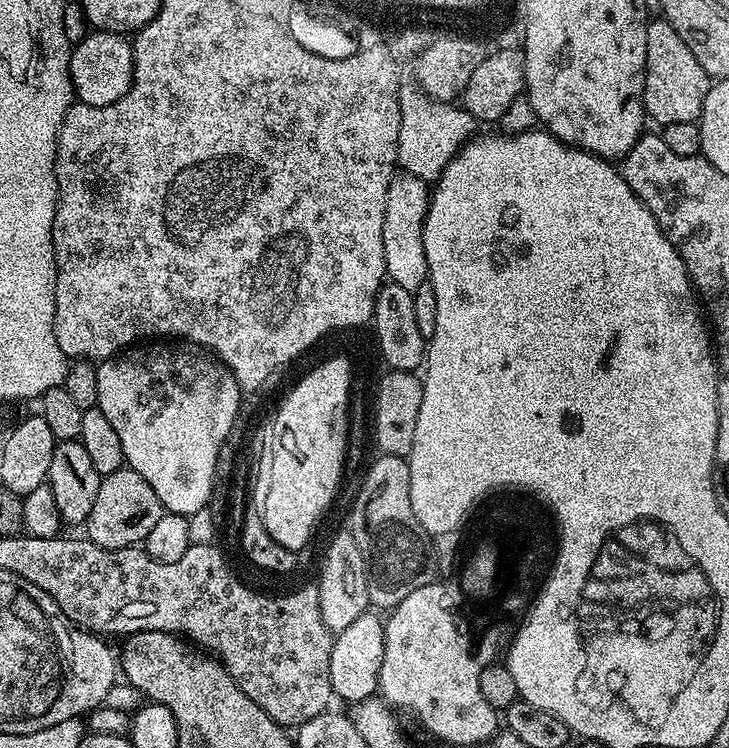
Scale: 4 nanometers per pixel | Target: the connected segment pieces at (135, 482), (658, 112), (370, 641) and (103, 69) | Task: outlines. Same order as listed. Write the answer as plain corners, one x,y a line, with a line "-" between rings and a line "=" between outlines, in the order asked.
125,466
101,479
98,494
94,497
94,507
86,521
86,536
108,550
135,548
143,545
146,534
150,534
150,530
164,513
162,502
158,502
158,494
154,494
150,482
146,482
142,474
=
663,18
649,19
646,30
646,66
644,67
644,111
649,121
657,120
660,126
670,122
697,122
702,114
702,106
706,102
706,94
710,78
706,70
702,70
702,65
698,63
698,58
694,58
694,53
690,51
690,46
682,42
682,37
678,35
678,30
670,26
670,22
=
375,611
363,612
346,630
335,633
332,641
332,653
330,654
330,686
332,695
337,701
348,700
349,705
359,704
361,700
370,700
377,695
380,687
380,667
382,666
382,654
384,653
384,626
385,621
379,620
=
89,31
72,49
70,78
75,99
86,106
110,106
130,90
134,74
132,40
118,32

